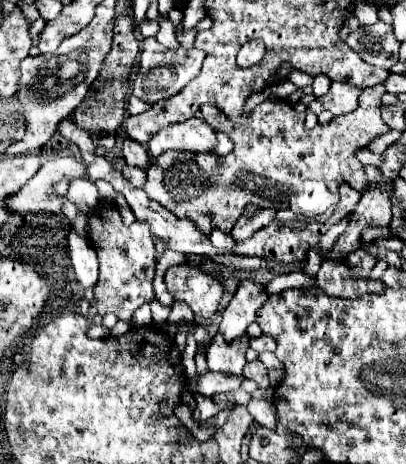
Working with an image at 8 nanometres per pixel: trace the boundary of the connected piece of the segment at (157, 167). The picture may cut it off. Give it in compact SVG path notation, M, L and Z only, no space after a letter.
M382 84L364 88L354 112L334 116L326 126L318 124L314 128L304 126L304 116L298 114L288 100L264 100L252 110L252 118L246 126L232 126L216 106L204 104L200 116L212 128L228 134L234 150L224 158L212 154L164 152L152 158L142 190L174 216L194 220L206 234L212 226L230 234L248 204L276 210L290 208L298 216L316 218L338 202L338 186L342 180L358 192L366 190L364 166L356 160L354 152L390 130L378 110L384 92Z

